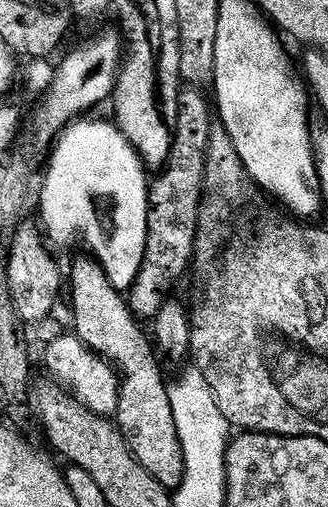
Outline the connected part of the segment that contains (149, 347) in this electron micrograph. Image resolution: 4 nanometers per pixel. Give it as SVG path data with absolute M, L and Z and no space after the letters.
M96 259L77 260L67 268L67 290L69 286L69 300L73 303L72 331L90 351L104 357L119 373L120 388L118 390L118 406L115 413L115 424L125 444L132 452L134 460L138 460L166 490L176 489L182 473L181 450L179 437L172 421L171 402L168 400L167 379L161 373L158 353L151 343L150 337L140 328L135 319L126 297L118 289L111 286L107 274L101 269Z

